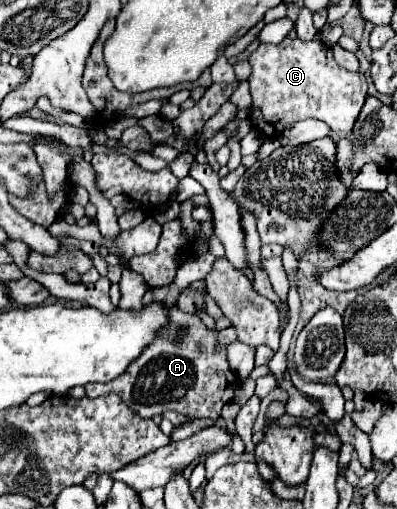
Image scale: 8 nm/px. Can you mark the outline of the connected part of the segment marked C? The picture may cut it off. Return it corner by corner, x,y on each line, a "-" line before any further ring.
284,39
278,45
270,45
270,43
262,43
252,55
250,55
250,65
252,65
252,75
248,79
250,83
250,95
252,95
252,113
250,113
250,121
268,137
276,137
280,135
286,127
294,125
296,121
302,119
320,119
324,121
330,131
334,133
348,133
354,123
356,117
366,101
366,89
368,89
368,81
364,75
360,73
350,73
346,69
342,69
334,57
330,47
326,47
322,41
302,41
302,39

